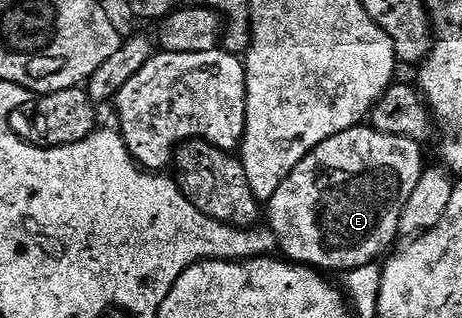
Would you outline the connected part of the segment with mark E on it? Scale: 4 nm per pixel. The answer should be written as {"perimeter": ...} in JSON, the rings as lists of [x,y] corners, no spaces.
{"perimeter":[[[370,125],[350,127],[345,129],[345,133],[337,133],[333,137],[329,137],[329,141],[321,141],[321,145],[317,145],[317,149],[313,153],[309,153],[305,157],[305,161],[301,161],[301,165],[297,165],[297,169],[293,169],[293,173],[289,173],[289,177],[285,177],[281,189],[277,189],[277,193],[273,193],[273,197],[265,205],[265,219],[270,226],[271,232],[275,235],[278,250],[290,262],[301,263],[305,267],[314,267],[323,273],[332,273],[331,271],[346,273],[382,260],[392,250],[391,242],[400,238],[401,213],[405,213],[405,205],[409,205],[409,197],[413,194],[413,189],[417,189],[417,181],[421,181],[425,170],[423,150],[424,148],[420,143],[409,137],[381,133]]]}

